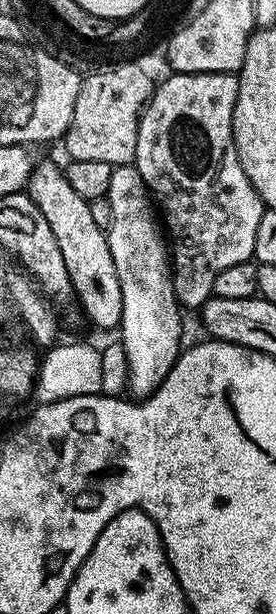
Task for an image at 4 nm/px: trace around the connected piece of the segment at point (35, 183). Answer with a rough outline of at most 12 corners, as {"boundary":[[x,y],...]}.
{"boundary":[[52,162],[28,192],[64,255],[74,297],[117,330],[122,296],[107,230]]}

